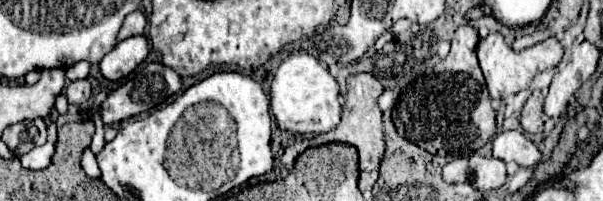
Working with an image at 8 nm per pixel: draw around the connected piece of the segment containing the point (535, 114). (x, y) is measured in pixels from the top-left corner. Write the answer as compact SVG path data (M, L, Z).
M533 91L529 101L521 113L521 127L527 133L541 133L543 131L543 95L541 91Z

